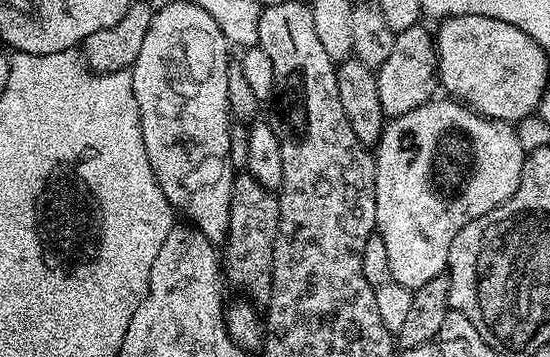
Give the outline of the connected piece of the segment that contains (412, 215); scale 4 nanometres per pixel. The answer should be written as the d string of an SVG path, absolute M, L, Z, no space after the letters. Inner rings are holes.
M431 98L416 109L393 116L385 123L380 143L374 149L375 231L382 242L386 242L386 254L390 257L389 277L411 290L425 286L436 276L444 276L448 267L448 251L458 230L509 200L520 185L526 148L520 145L520 136L512 129L515 127L465 104Z

